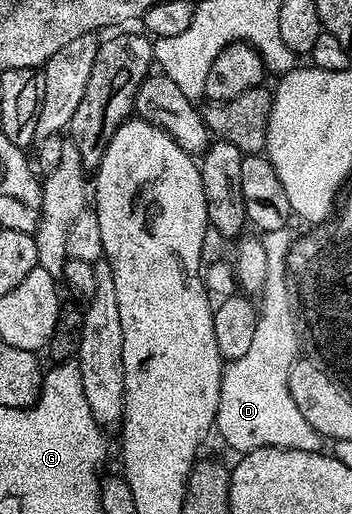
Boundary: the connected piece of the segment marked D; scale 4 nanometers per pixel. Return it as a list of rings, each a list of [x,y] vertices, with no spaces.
[[[284,228],[261,233],[260,239],[267,259],[267,273],[260,293],[260,307],[256,334],[252,346],[240,358],[225,365],[220,382],[220,402],[216,432],[226,439],[230,448],[245,454],[257,448],[291,448],[305,452],[317,452],[323,447],[323,437],[300,414],[296,401],[288,390],[288,374],[298,359],[294,356],[294,329],[291,325],[289,294],[292,291],[288,279],[286,259],[288,242],[294,242],[295,233],[284,234]]]

